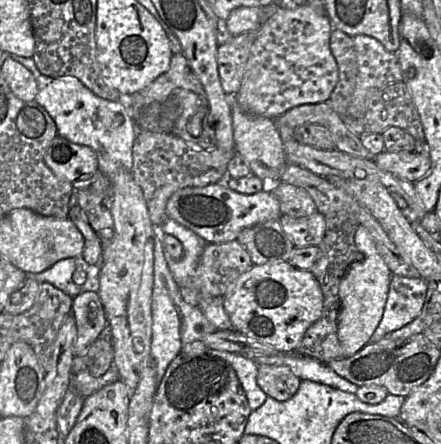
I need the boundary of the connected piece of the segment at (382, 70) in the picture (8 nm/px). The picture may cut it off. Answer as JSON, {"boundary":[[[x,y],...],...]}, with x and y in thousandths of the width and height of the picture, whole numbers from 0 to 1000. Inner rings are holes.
{"boundary":[[[755,65],[748,113],[762,135],[766,182],[739,227],[766,255],[785,286],[807,304],[832,300],[866,302],[880,286],[909,288],[932,302],[946,320],[961,320],[961,293],[923,191],[914,185],[912,160],[898,119],[878,115],[850,86],[834,79],[794,81]]]}

